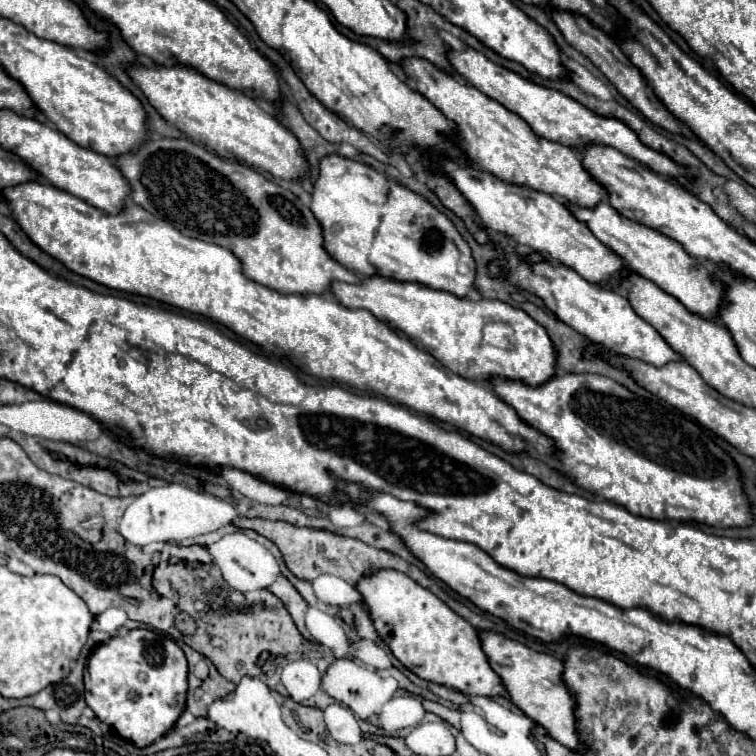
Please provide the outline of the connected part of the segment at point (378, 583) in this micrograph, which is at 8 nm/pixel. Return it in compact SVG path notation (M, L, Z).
M381 570L361 580L357 590L365 596L365 606L379 636L391 648L393 656L413 674L463 694L487 698L509 696L503 680L491 668L483 652L477 628L455 614L445 602L437 600L437 596L433 596L427 588L421 588L415 580L401 572Z

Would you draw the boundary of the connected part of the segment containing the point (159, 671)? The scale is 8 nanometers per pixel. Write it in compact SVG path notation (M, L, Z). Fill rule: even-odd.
M135 628L129 630L125 636L115 636L103 644L99 644L86 666L87 676L84 678L84 698L87 706L95 712L95 716L113 726L119 735L137 748L149 746L155 738L163 736L173 728L181 712L185 710L185 696L187 696L187 660L183 650L165 634L147 630L147 628Z

